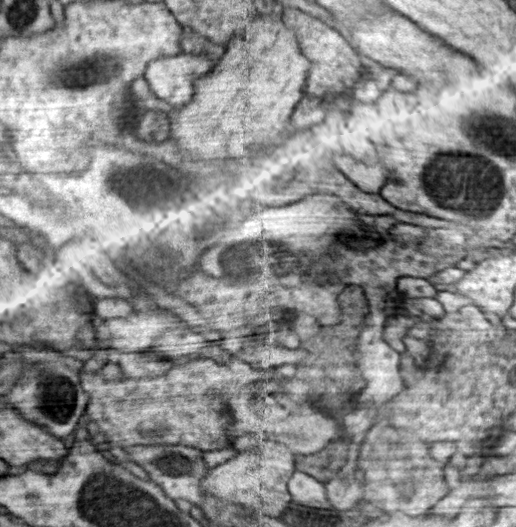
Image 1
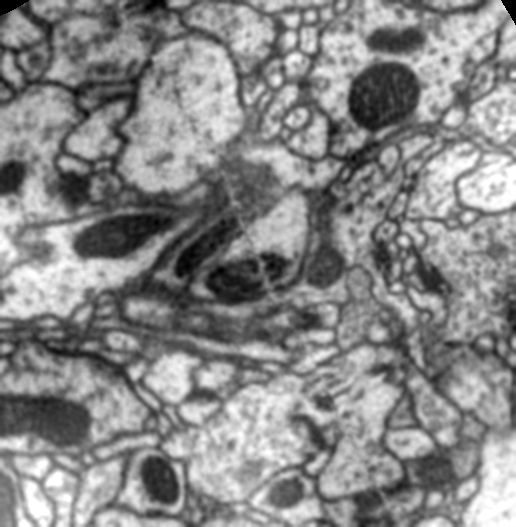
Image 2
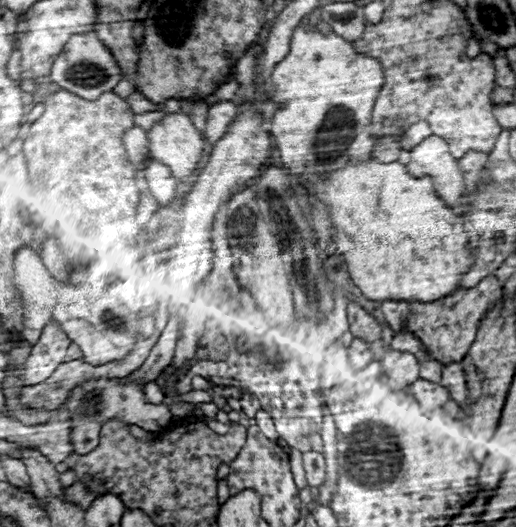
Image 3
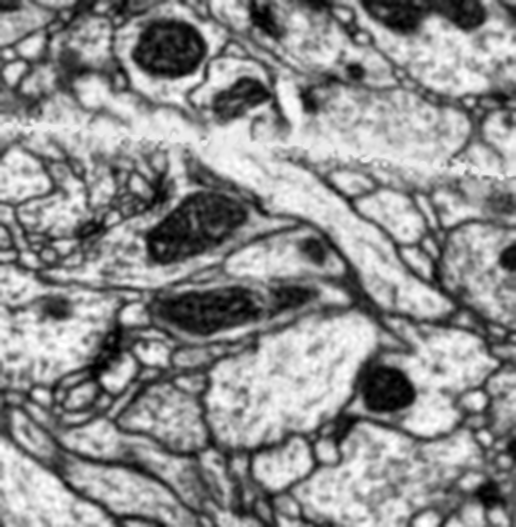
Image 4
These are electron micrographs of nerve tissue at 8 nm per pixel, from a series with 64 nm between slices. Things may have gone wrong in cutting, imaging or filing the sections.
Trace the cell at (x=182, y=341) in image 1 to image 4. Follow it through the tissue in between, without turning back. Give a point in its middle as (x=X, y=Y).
(x=349, y=182)

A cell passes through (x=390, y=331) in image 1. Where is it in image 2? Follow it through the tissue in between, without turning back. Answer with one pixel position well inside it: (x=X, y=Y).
(x=396, y=271)

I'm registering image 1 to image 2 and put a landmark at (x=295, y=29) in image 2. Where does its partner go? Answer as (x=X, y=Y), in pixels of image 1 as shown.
(x=382, y=84)

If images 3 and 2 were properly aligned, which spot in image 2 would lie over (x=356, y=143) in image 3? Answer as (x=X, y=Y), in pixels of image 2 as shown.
(x=105, y=214)

